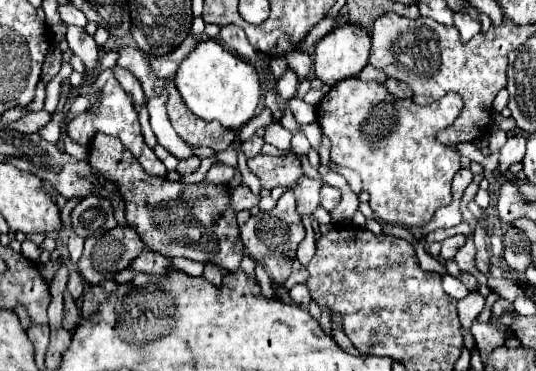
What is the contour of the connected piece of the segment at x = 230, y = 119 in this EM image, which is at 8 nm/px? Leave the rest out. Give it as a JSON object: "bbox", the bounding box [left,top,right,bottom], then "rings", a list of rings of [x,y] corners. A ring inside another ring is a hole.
{"bbox":[175,38,261,130],"rings":[[[215,38],[201,40],[197,48],[181,62],[175,74],[175,86],[191,114],[207,122],[217,120],[227,130],[241,130],[255,116],[261,96],[257,70],[225,50]]]}

